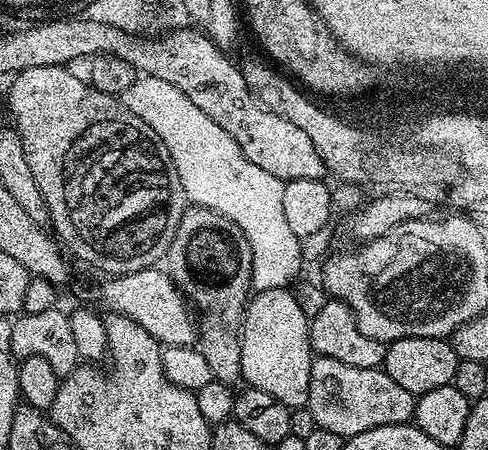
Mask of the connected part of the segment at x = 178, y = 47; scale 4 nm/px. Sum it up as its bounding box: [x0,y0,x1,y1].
[82,23,325,183]

